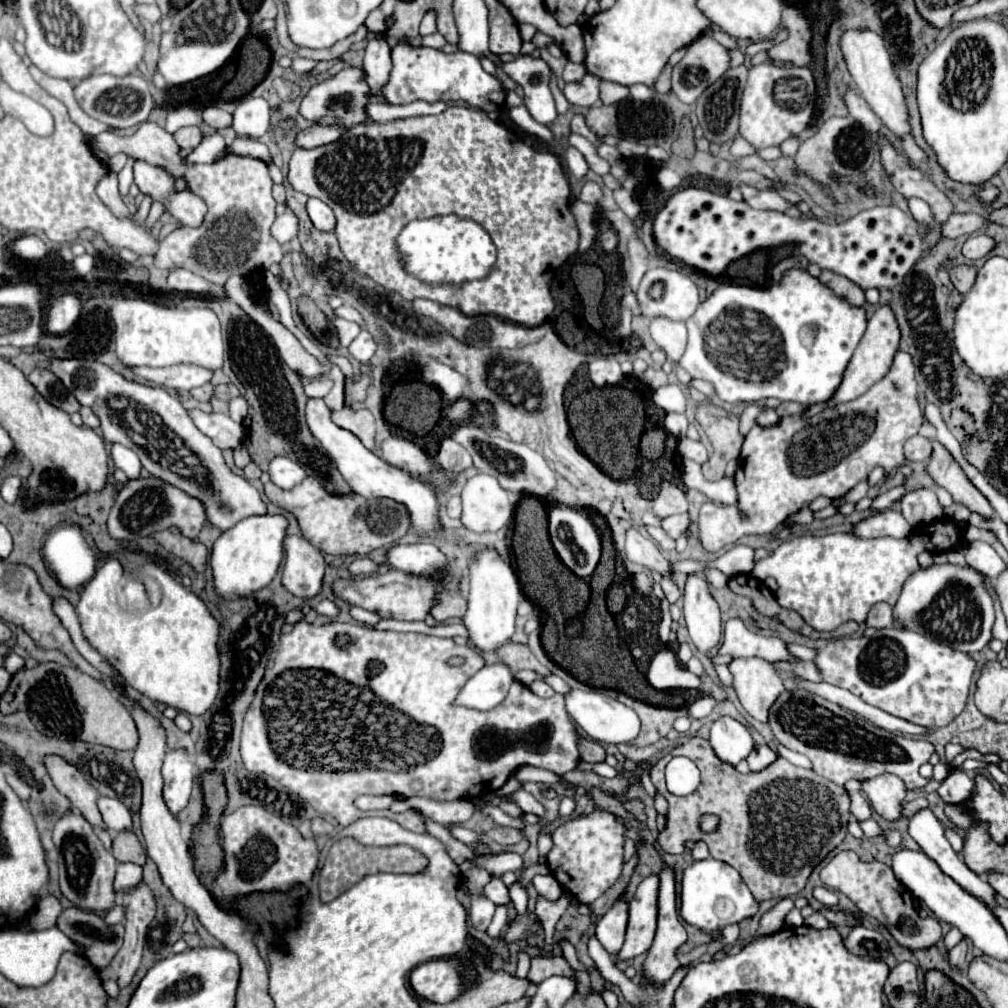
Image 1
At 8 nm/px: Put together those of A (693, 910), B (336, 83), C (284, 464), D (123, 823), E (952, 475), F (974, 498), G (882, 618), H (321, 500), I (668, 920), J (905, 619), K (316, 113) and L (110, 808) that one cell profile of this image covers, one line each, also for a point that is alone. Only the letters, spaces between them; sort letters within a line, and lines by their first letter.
A
B K
C
D L
E F
G
H
I
J

